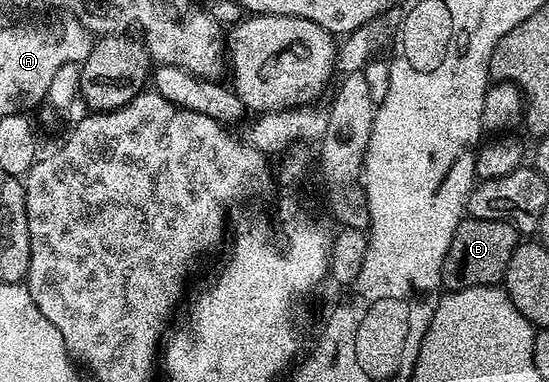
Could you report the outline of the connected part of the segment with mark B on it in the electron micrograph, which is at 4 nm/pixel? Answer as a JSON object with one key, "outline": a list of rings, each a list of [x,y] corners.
{"outline":[[[473,217],[461,221],[454,231],[454,239],[450,239],[450,247],[446,251],[446,259],[440,272],[443,288],[451,291],[466,287],[500,285],[504,280],[506,263],[510,263],[510,255],[514,255],[517,244],[516,228],[510,223]]]}

